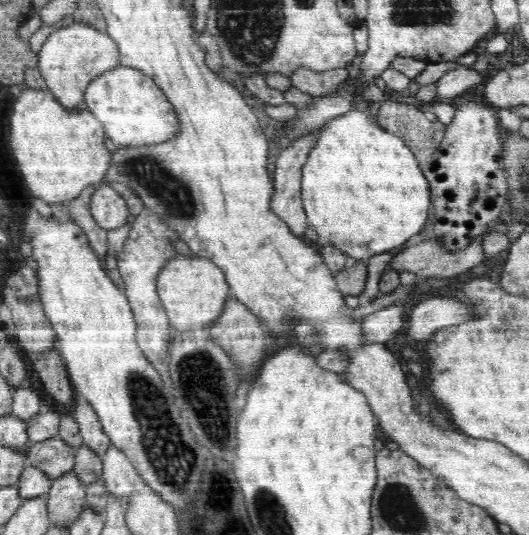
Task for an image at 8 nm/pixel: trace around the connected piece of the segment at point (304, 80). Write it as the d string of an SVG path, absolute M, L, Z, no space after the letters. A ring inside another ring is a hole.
M301 68L290 80L294 88L311 96L320 96L333 93L339 86L349 79L346 68L327 70L323 73L314 73L313 70Z

